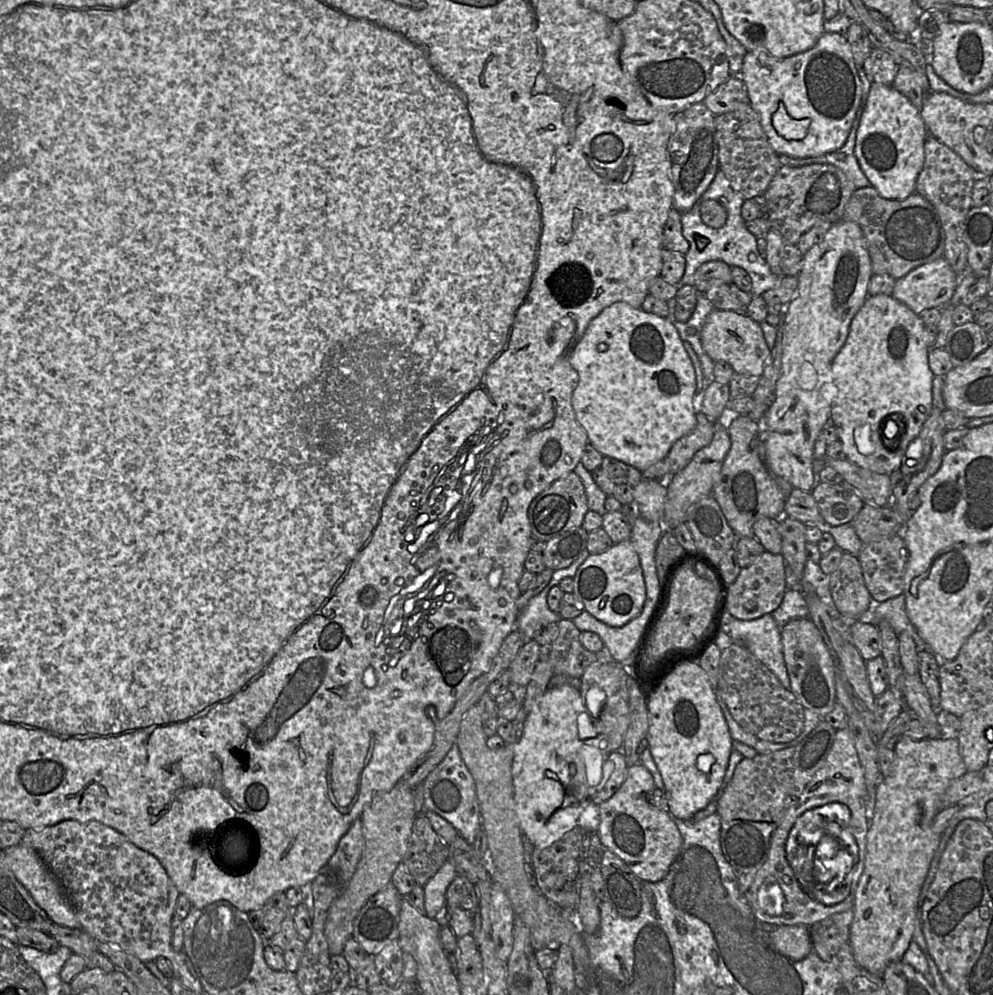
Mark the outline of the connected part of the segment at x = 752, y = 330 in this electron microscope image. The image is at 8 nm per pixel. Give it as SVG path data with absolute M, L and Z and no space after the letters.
M716 308L706 317L701 330L701 344L714 362L726 362L735 373L755 378L762 375L771 354L759 323L746 315Z

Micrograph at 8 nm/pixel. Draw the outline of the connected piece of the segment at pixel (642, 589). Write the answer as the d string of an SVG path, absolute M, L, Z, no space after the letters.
M630 539L614 543L606 551L590 554L579 566L573 577L573 594L582 602L584 609L597 620L611 627L622 627L636 618L646 599L646 587L639 556Z

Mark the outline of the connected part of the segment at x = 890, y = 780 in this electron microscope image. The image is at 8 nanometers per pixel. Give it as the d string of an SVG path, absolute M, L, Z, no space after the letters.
M955 734L924 740L901 736L894 752L890 775L884 777L876 787L874 814L866 836L865 866L854 895L854 917L850 927L850 943L856 962L879 976L883 975L890 963L902 959L912 940L921 889L941 840L941 835L934 832L940 797L952 781L967 772Z

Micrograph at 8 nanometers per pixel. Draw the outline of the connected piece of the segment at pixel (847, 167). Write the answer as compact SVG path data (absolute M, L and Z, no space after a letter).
M860 101L850 133L846 142L840 149L821 156L808 158L794 158L787 155L778 155L780 164L795 167L809 164L831 164L842 170L847 179L854 185L856 189L871 186L854 155L856 133L858 129L857 127L860 123L859 120L862 109L863 104L862 101Z

